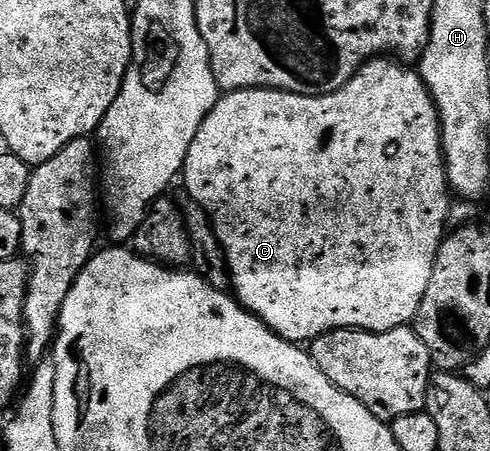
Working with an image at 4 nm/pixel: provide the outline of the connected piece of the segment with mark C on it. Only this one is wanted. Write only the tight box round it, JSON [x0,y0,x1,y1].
[183,58,451,346]

